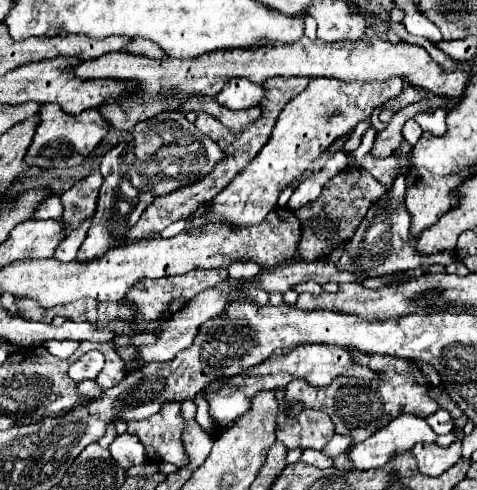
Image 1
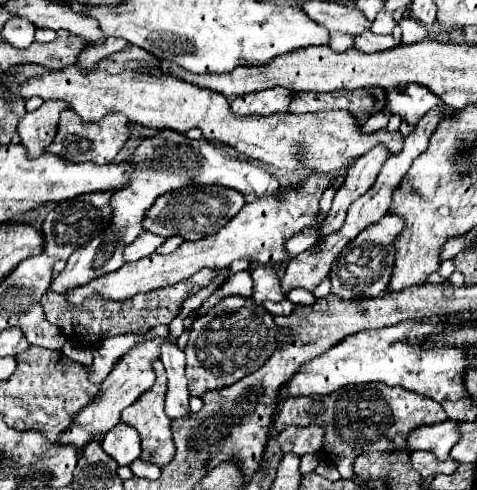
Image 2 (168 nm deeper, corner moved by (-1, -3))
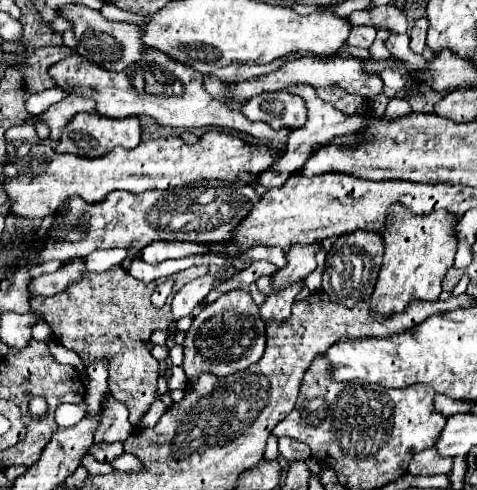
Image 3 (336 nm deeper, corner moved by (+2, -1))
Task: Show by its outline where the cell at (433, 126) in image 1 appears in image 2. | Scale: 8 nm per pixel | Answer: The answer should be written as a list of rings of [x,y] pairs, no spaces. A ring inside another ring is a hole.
[[[410,84],[400,90],[388,92],[388,110],[392,114],[398,114],[410,126],[416,126],[420,122],[420,116],[424,116],[424,112],[428,112],[430,106],[436,104],[442,104],[442,100],[424,86]]]

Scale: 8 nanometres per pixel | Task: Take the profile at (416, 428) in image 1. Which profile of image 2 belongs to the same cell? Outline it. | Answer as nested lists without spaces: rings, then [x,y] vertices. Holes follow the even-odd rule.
[[[446,420],[446,422],[440,422],[440,424],[414,428],[408,434],[408,440],[406,440],[404,446],[410,448],[412,452],[414,450],[430,450],[440,460],[446,460],[452,446],[458,442],[458,438],[460,438],[460,432],[456,428],[456,422]]]

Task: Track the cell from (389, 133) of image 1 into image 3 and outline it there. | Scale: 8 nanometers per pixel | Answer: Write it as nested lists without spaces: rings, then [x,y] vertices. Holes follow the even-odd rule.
[[[321,242],[315,244],[307,244],[307,246],[291,246],[291,250],[287,252],[287,266],[279,268],[273,274],[273,292],[279,292],[287,286],[291,286],[293,282],[303,280],[307,274],[311,274],[317,264],[315,264],[315,252],[321,248]]]

